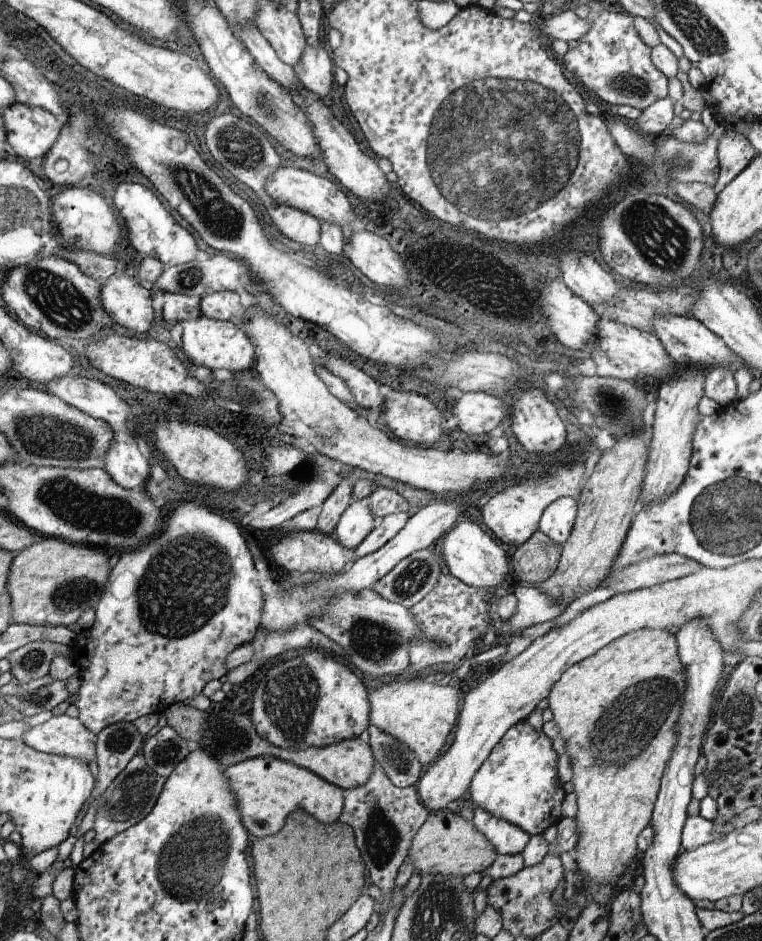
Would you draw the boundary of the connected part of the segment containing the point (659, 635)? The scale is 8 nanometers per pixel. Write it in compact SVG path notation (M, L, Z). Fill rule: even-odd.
M644 628L630 632L621 636L612 643L607 644L596 654L582 660L581 663L573 664L560 680L557 680L556 686L550 691L548 704L553 712L553 720L560 728L560 736L566 742L566 750L570 756L573 777L569 783L569 789L578 796L578 811L575 816L578 822L578 844L575 846L575 861L583 878L586 878L586 887L600 888L600 886L610 886L614 884L616 878L622 876L624 868L632 862L636 856L636 838L644 828L652 823L654 808L657 804L657 796L661 791L661 782L665 776L666 767L669 766L670 756L674 754L674 748L678 744L678 719L681 718L682 705L685 700L686 692L686 670L681 662L678 653L677 637L670 634L666 628L664 630Z

